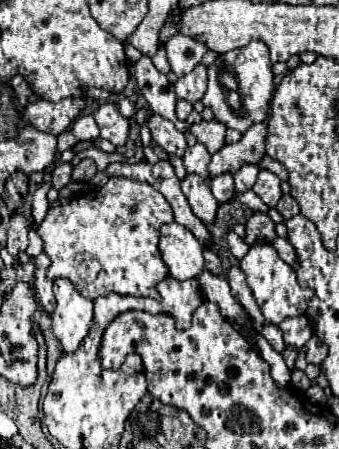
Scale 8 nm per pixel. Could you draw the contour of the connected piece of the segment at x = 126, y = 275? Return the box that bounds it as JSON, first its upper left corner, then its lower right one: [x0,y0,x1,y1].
[37,176,173,300]

